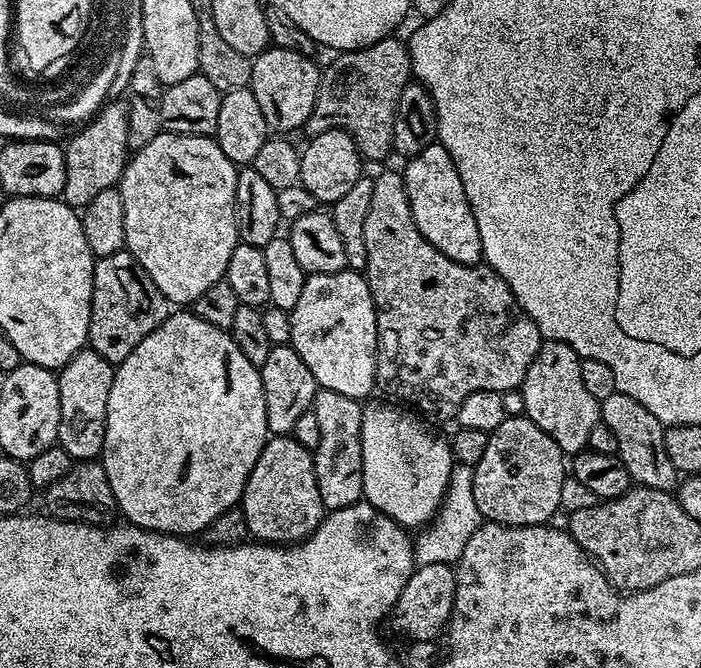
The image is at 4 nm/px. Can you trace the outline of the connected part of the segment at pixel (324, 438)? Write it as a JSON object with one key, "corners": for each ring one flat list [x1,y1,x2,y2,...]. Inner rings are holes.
{"corners":[[320,388,312,400,312,413,318,418,318,446,314,449,312,464,316,468,318,494,322,494,325,509,345,508,361,503,364,494,362,474,362,414,361,401,355,396,338,394,329,388]]}

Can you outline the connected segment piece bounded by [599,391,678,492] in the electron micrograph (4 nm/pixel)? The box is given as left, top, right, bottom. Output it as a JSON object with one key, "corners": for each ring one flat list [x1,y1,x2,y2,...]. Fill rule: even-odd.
{"corners":[[615,392,610,398,599,401,600,420,610,426,610,430,618,441,618,450,622,466,630,474,633,485,642,488,653,488,663,492,672,492,678,484,678,473,674,462,666,454,666,438,664,437,665,425,660,423,650,410,646,410,643,400,634,398,630,394]]}

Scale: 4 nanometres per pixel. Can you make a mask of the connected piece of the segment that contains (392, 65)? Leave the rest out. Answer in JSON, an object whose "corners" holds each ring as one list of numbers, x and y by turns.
{"corners":[[389,38,368,48,339,53,336,61,320,73,320,89,306,125,309,133,340,128,352,136,361,157,384,160,392,152,392,123,402,90,410,82,412,63,407,43]]}

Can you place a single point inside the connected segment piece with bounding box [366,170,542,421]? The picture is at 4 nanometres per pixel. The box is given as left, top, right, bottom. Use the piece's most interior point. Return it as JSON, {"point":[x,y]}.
{"point":[445,330]}

